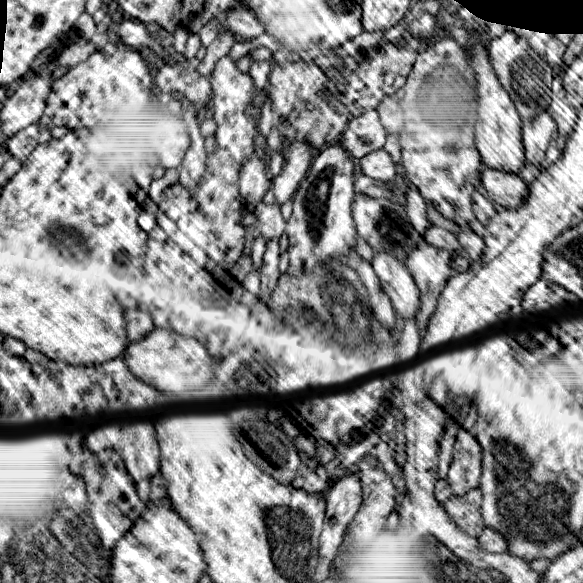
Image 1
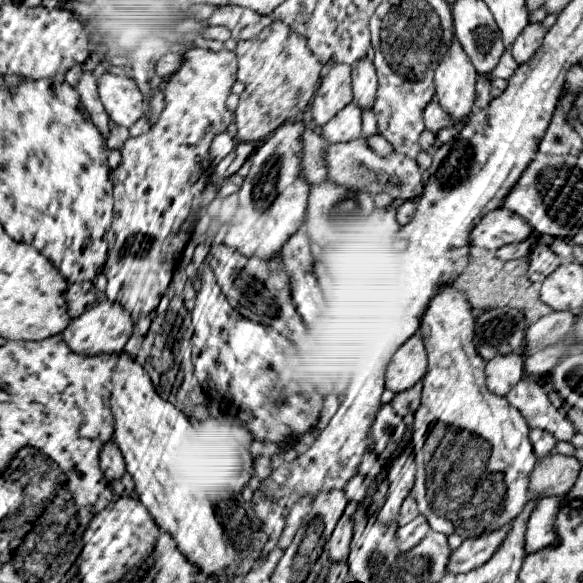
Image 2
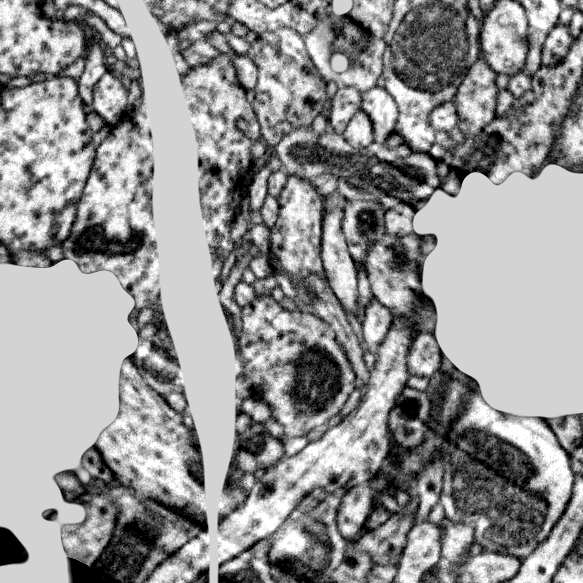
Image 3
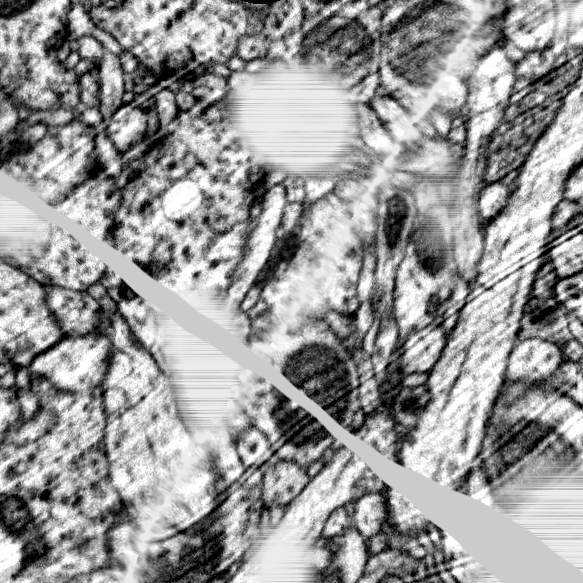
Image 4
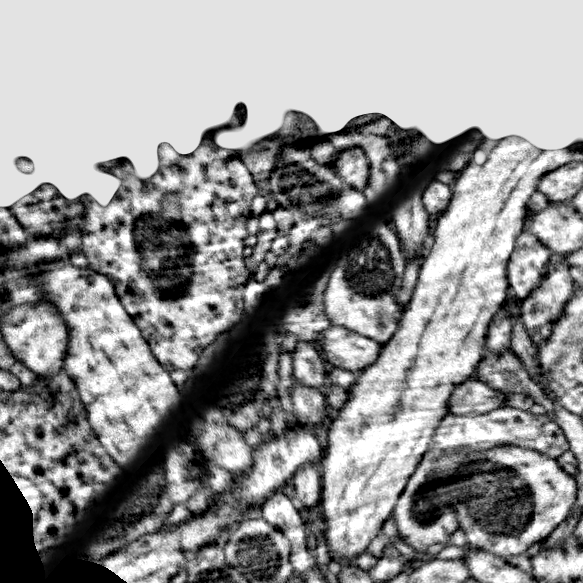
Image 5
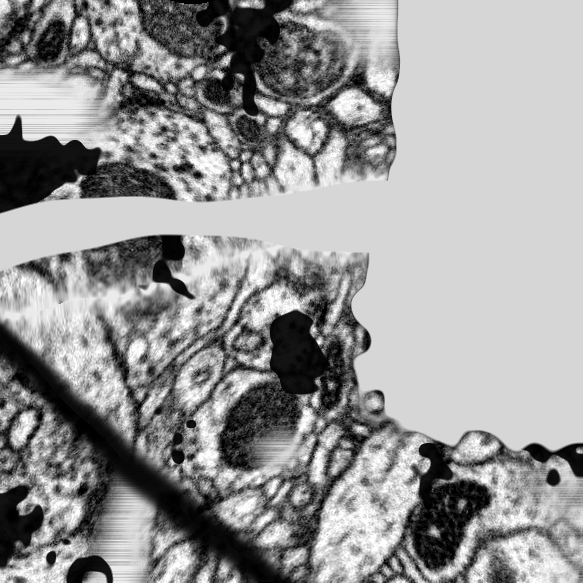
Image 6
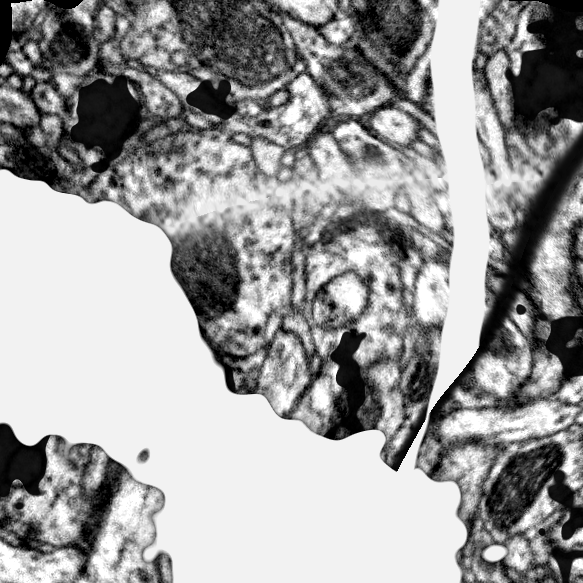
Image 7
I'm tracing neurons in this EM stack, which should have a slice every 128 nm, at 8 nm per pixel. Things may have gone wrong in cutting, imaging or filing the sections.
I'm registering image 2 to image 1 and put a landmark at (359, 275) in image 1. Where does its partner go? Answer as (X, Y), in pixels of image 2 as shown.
(299, 245)

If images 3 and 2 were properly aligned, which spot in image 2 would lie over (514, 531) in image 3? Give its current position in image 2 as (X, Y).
(482, 522)

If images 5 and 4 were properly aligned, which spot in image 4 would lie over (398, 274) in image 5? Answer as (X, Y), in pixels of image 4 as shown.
(456, 262)

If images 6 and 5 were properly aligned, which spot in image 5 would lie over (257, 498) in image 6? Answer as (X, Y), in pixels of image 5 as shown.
(252, 458)

